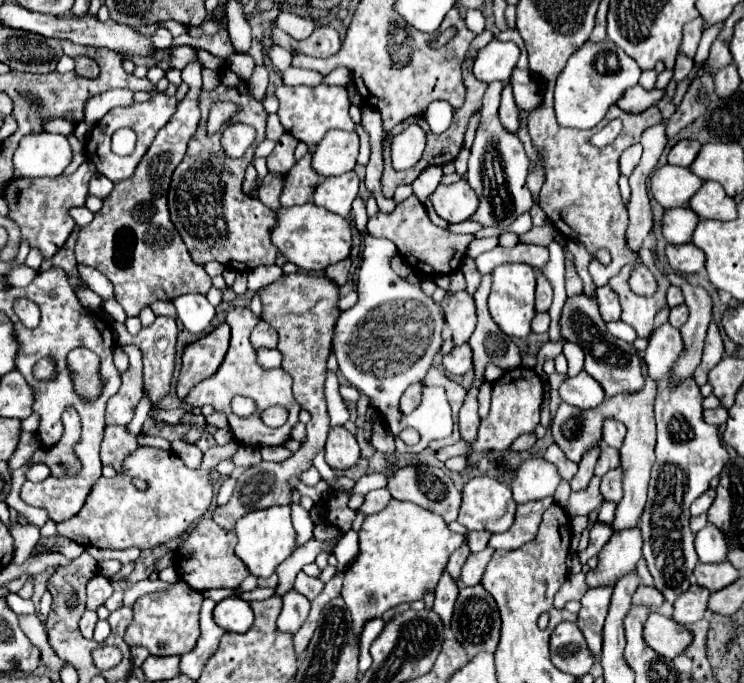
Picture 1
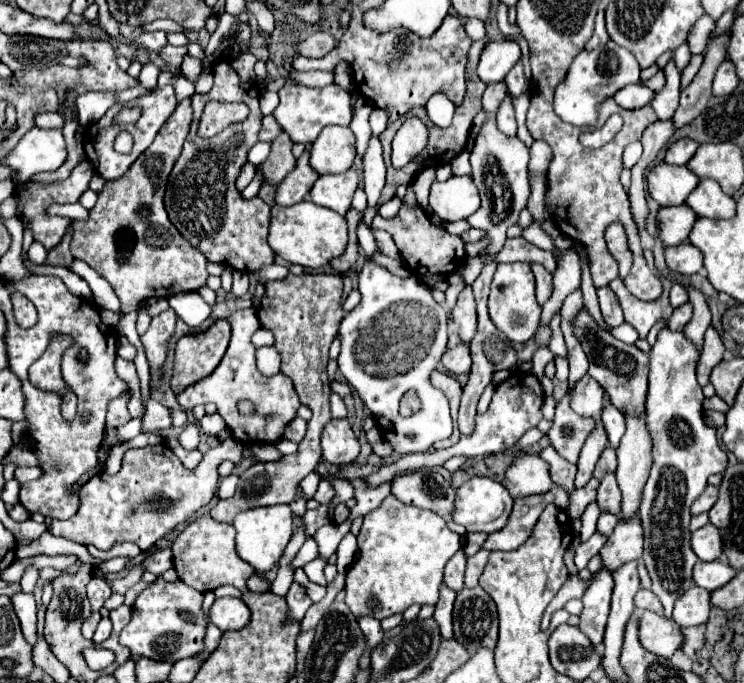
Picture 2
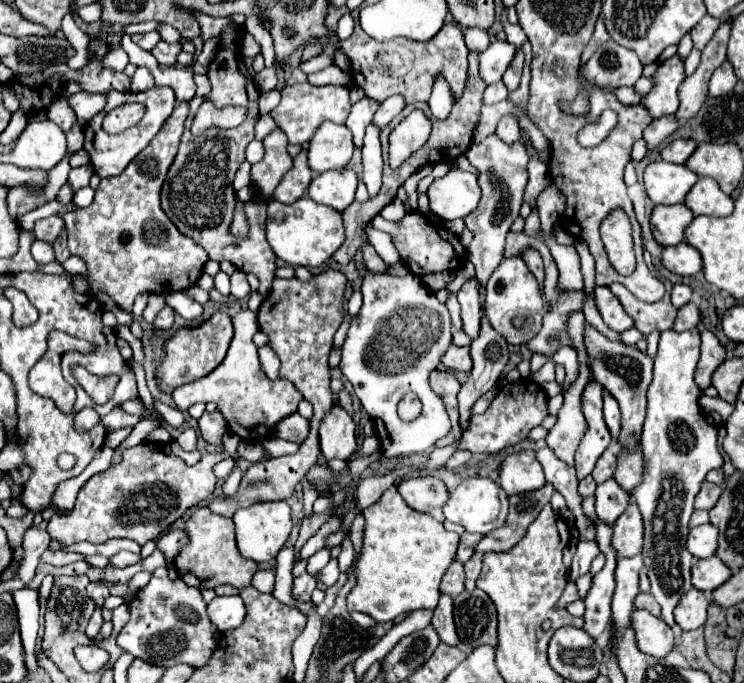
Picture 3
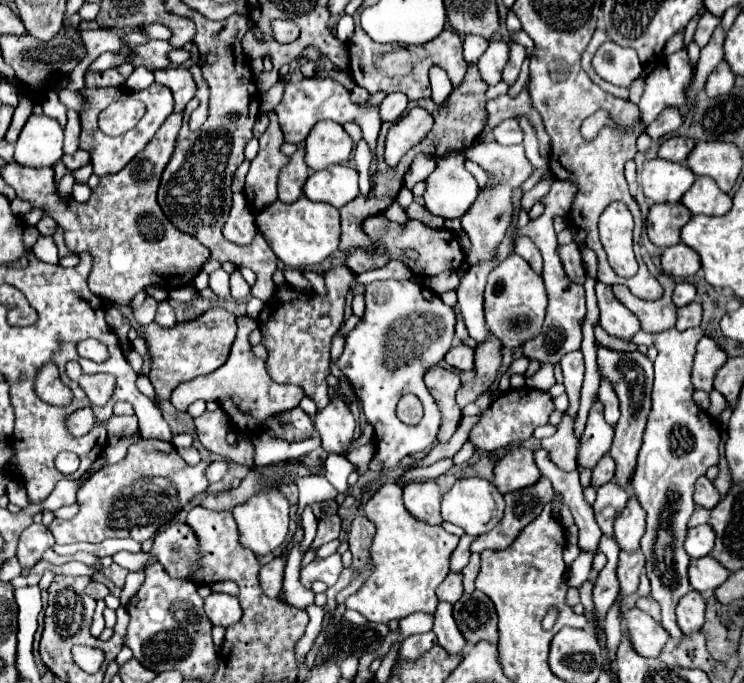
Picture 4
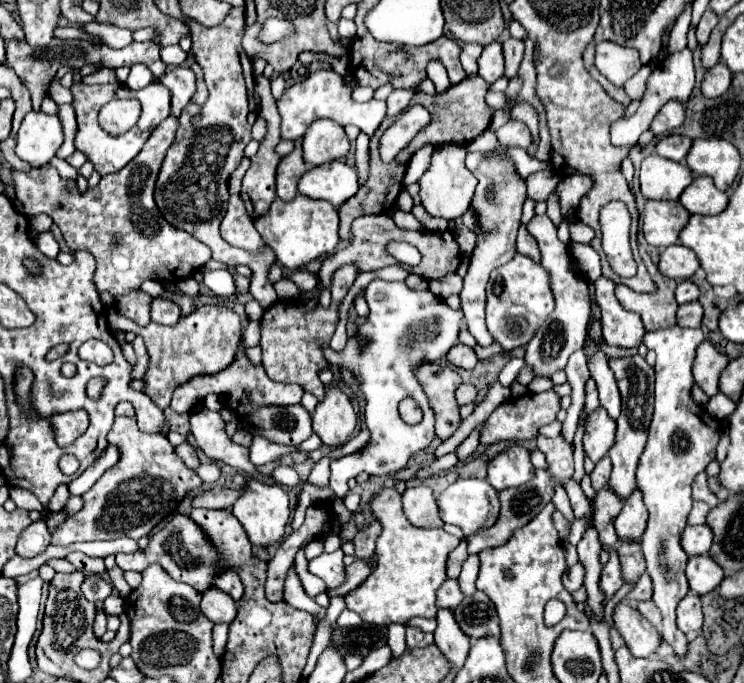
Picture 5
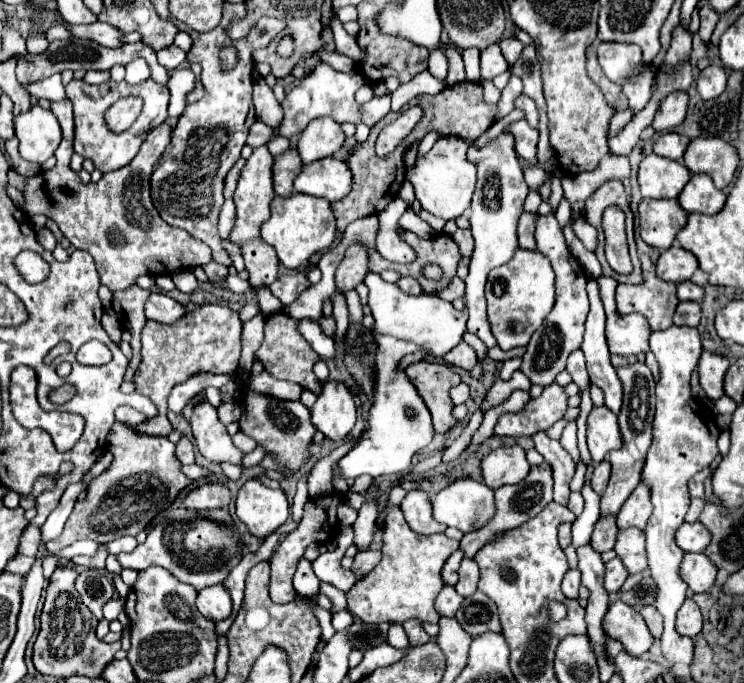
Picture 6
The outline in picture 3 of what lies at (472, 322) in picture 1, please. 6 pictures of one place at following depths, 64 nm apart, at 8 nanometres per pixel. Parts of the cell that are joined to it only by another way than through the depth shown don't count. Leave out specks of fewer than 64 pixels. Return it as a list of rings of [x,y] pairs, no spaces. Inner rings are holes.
[[[476,276],[470,282],[464,282],[464,286],[458,290],[458,302],[462,306],[462,322],[464,332],[474,340],[480,332],[480,282],[476,282]]]

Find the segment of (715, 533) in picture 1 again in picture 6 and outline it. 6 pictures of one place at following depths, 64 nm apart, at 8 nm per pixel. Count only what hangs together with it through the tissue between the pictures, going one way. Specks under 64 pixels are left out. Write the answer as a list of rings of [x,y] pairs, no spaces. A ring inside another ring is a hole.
[[[684,522],[676,532],[676,544],[684,552],[704,552],[704,548],[710,544],[710,532],[702,522]]]

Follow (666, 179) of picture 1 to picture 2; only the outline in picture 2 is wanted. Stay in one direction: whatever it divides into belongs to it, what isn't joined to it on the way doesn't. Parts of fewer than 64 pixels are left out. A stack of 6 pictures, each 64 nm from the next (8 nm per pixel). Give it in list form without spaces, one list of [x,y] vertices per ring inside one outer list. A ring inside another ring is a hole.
[[[660,162],[648,170],[648,192],[660,206],[684,204],[688,194],[696,188],[698,178],[686,166],[672,166]]]

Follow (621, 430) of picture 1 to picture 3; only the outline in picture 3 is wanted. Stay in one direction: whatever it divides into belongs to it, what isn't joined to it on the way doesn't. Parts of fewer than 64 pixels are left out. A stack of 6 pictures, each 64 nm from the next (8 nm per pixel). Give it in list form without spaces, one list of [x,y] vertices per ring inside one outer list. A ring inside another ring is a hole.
[[[604,392],[604,420],[608,424],[612,438],[614,438],[612,444],[616,446],[616,438],[618,438],[618,432],[620,432],[620,410],[618,410],[616,400],[612,400],[610,392]]]

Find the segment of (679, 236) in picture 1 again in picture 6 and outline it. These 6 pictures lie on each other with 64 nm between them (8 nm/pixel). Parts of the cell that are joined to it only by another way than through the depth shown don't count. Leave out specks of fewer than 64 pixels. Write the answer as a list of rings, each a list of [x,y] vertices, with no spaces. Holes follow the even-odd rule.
[[[644,198],[638,204],[638,214],[642,240],[658,250],[668,250],[688,220],[688,212],[678,204],[678,200]]]

